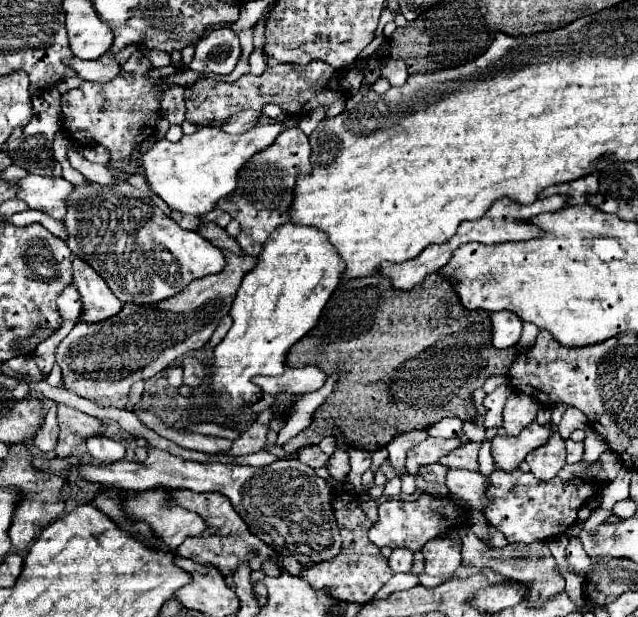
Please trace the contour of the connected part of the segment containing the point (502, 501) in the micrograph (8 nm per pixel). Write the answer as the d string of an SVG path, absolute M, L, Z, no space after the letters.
M494 469L490 475L492 503L486 507L484 515L490 525L506 535L510 543L548 541L572 527L578 521L580 507L584 507L586 501L592 499L598 491L600 485L586 479L564 481L560 477L554 477L550 481L538 481L532 473L524 473L520 469L512 469L510 473Z

